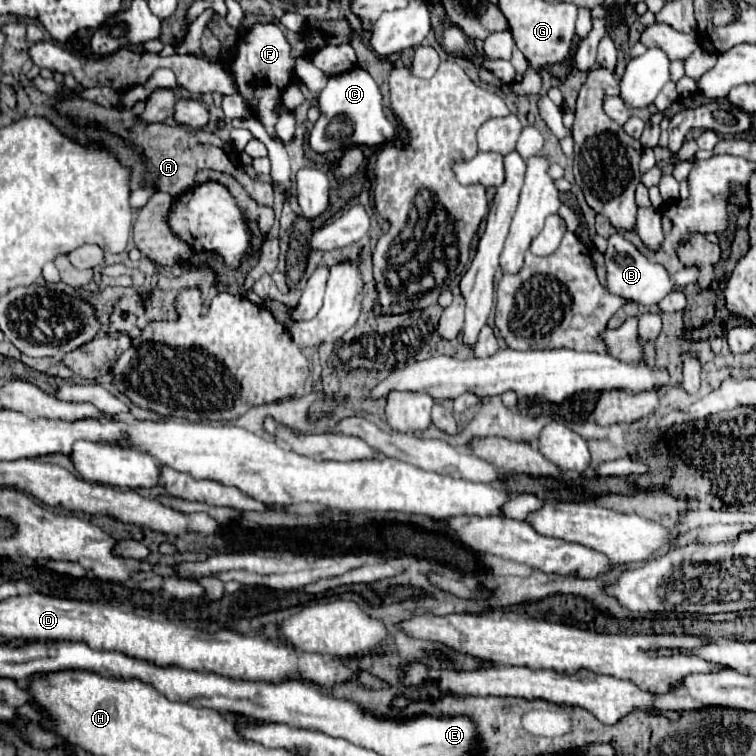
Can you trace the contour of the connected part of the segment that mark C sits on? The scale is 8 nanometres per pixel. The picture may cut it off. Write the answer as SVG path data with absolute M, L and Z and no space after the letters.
M360 67L350 69L348 73L340 73L334 75L328 85L324 87L324 91L318 95L318 103L320 103L320 117L314 123L312 131L310 131L310 147L316 153L326 153L334 149L334 141L326 137L326 127L332 119L336 117L346 117L352 123L352 135L350 135L350 143L344 143L342 149L346 147L378 147L382 144L393 141L398 135L398 127L395 123L388 121L384 115L384 105L382 105L382 95L380 89L376 85L376 81L372 79L372 75Z

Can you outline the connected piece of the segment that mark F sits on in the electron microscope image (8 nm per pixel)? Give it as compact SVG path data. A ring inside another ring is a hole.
M258 23L242 35L236 57L230 63L232 75L236 77L238 93L248 101L248 105L254 111L258 111L256 115L260 117L260 123L266 127L270 135L274 133L274 125L278 121L278 115L274 115L274 107L280 103L282 91L292 81L294 57L290 57L290 52L291 46L277 24Z

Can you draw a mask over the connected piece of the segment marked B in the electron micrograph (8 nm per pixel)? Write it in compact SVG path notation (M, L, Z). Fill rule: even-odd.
M614 233L610 239L608 239L608 249L604 253L604 259L606 259L606 271L608 271L608 291L612 295L618 295L618 297L624 297L624 299L630 299L630 301L636 301L640 305L656 305L660 303L668 293L672 293L672 281L670 281L670 275L668 271L658 265L658 263L650 263L630 241L626 241L620 233Z

